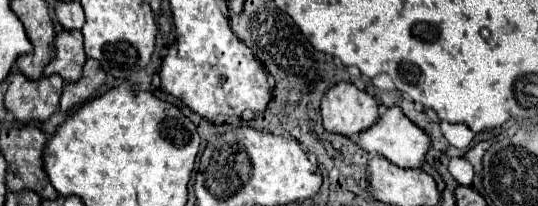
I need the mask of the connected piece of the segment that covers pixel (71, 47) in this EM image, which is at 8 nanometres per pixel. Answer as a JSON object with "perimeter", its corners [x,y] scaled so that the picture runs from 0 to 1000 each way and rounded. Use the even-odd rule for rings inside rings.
{"perimeter":[[[119,146],[100,184],[104,272],[82,330],[82,359],[112,359],[123,398],[138,398],[152,359],[152,320],[160,301],[156,214],[149,146]]]}

